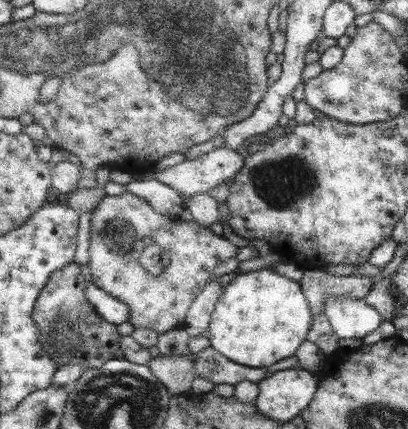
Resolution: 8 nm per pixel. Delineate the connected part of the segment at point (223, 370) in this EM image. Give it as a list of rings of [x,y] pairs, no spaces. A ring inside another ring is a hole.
[[[210,346],[195,354],[194,373],[195,377],[204,377],[204,379],[212,381],[215,383],[214,386],[218,383],[228,383],[228,385],[234,386],[244,380],[257,384],[267,376],[264,368],[246,367],[232,363]]]

